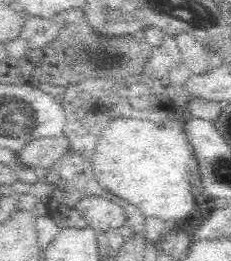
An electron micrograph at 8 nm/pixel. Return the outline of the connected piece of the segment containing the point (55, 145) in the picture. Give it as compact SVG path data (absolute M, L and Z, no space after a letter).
M64 134L58 137L38 137L38 140L25 144L17 154L17 162L34 169L47 168L70 150L71 144Z

